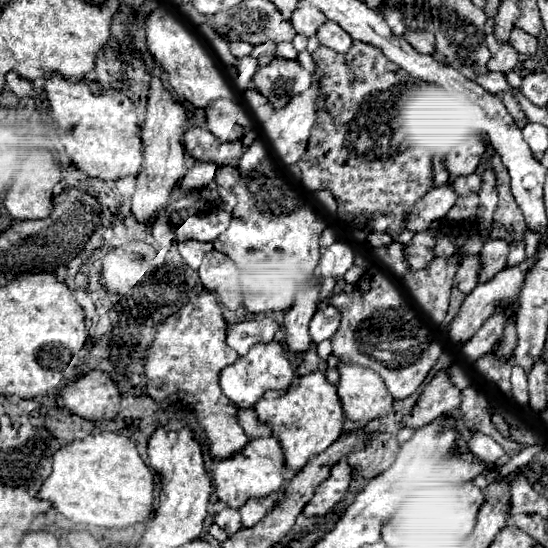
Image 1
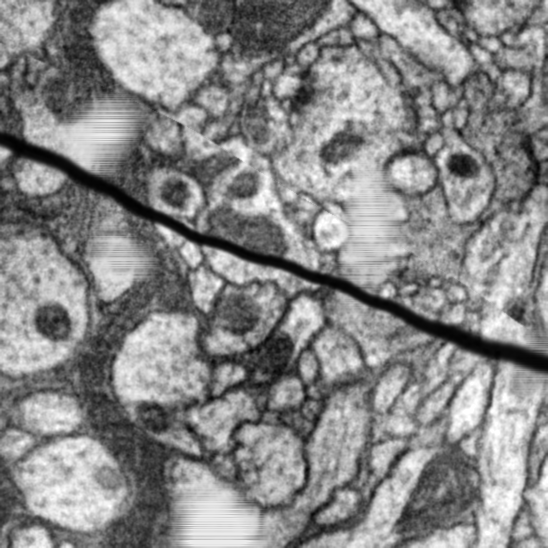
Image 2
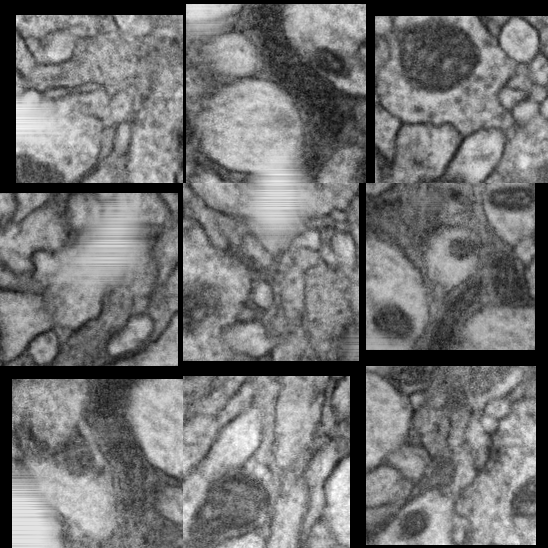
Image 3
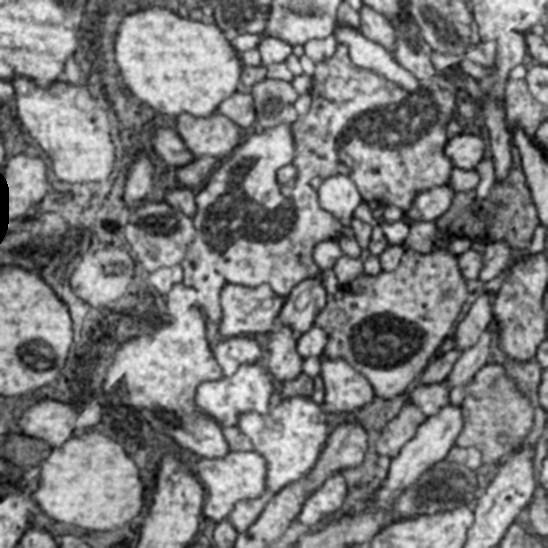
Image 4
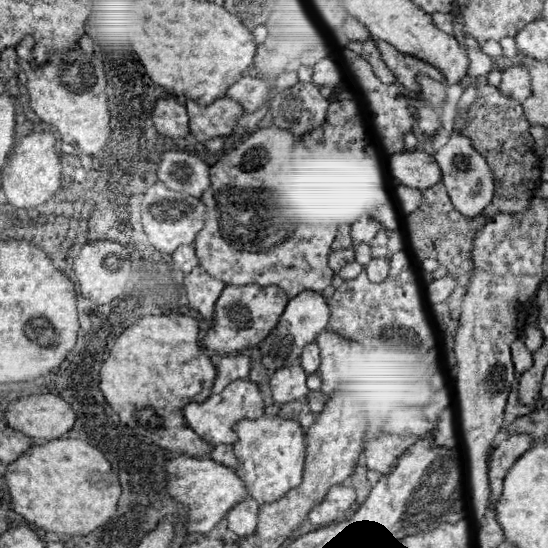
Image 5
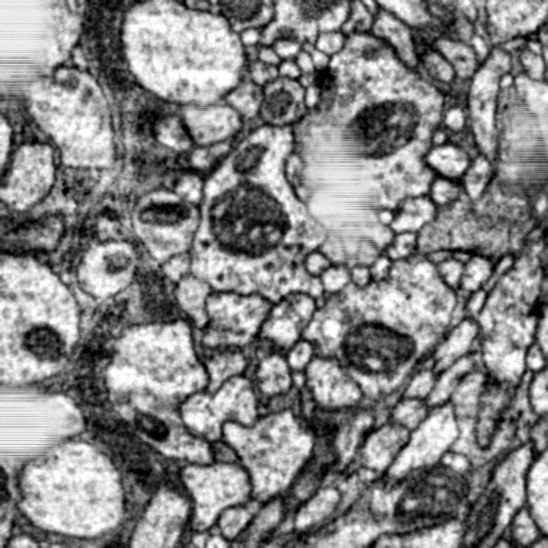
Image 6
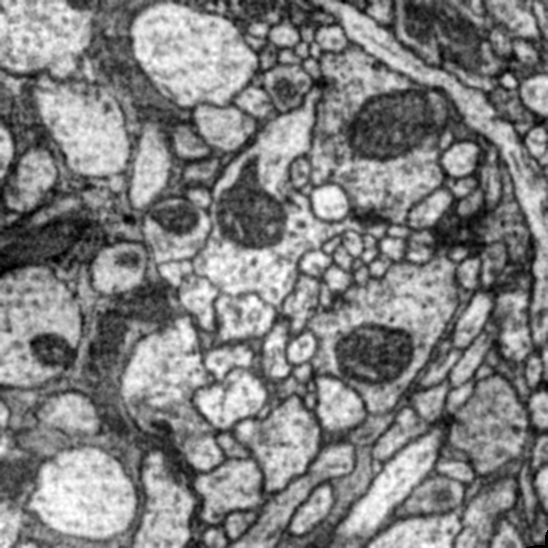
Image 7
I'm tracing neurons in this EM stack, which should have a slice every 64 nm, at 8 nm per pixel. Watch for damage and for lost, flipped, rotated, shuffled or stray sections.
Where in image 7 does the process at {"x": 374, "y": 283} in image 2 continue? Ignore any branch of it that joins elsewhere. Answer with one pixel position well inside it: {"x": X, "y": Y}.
{"x": 421, "y": 245}

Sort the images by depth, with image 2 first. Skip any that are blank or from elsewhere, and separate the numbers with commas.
2, 5, 3, 6, 4, 7, 1

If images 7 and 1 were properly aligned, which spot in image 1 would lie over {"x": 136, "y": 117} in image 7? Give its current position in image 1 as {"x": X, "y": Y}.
{"x": 143, "y": 115}

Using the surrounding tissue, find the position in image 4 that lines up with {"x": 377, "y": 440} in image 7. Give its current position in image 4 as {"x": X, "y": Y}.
{"x": 387, "y": 431}

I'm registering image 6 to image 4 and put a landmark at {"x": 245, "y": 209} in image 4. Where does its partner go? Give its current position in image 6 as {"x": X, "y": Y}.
{"x": 255, "y": 200}

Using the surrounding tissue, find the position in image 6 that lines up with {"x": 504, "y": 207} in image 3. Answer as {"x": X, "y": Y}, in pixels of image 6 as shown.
{"x": 152, "y": 222}

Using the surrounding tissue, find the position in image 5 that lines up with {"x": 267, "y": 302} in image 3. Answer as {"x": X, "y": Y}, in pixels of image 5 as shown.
{"x": 437, "y": 132}

